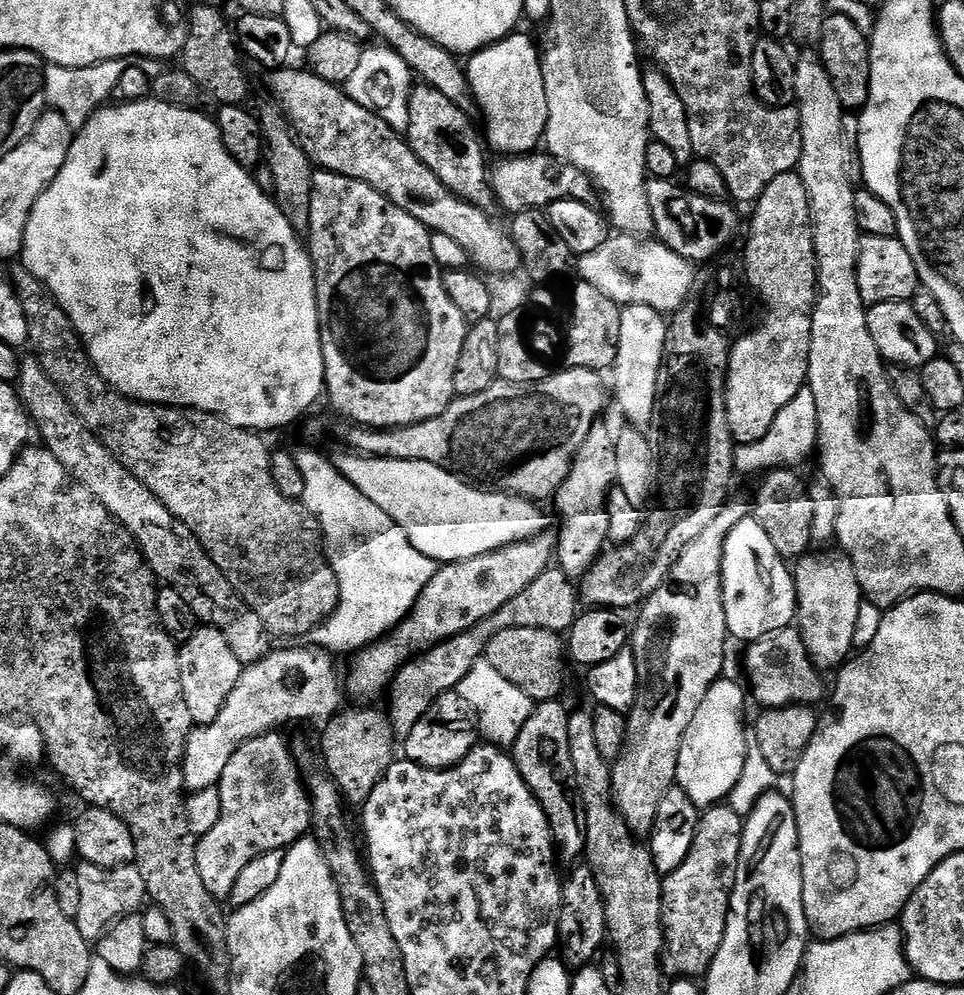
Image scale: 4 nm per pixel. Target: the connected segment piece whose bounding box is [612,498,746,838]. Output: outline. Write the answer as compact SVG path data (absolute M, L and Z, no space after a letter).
M729 499L723 510L690 542L690 546L674 562L668 579L654 594L644 601L639 609L640 617L636 620L636 628L630 632L630 651L634 654L640 679L640 693L636 699L636 707L627 713L628 736L624 739L624 748L620 756L612 764L612 800L620 811L621 818L630 826L637 836L644 838L651 833L658 802L676 784L678 770L678 750L682 750L682 738L686 734L686 726L694 722L694 714L698 714L698 706L702 706L702 698L706 698L706 690L714 681L721 679L724 672L724 647L730 644L726 614L724 613L724 595L722 594L722 554L728 531L739 520L745 519L746 508Z

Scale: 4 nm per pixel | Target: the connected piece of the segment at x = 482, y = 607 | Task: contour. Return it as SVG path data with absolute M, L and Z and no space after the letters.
M545 530L517 544L494 550L490 554L478 554L478 558L466 558L453 564L440 566L418 597L411 612L383 639L366 645L351 657L352 665L346 668L346 692L356 702L376 702L389 691L397 672L417 654L468 632L478 622L498 614L510 598L522 594L534 578L538 578L553 563L557 537Z

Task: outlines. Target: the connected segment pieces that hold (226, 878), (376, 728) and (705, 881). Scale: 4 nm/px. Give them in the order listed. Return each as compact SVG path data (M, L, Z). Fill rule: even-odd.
M275 731L262 734L258 738L250 738L250 742L234 750L234 758L230 758L226 770L222 770L222 778L218 785L222 814L218 814L214 830L199 837L196 842L198 874L206 890L210 890L210 894L218 901L227 901L234 890L234 881L238 874L242 874L242 870L250 866L254 858L262 858L262 854L271 852L284 852L293 844L297 844L303 836L309 835L312 827L312 803L308 797L308 790L304 787L304 778L300 775L300 768L292 756L289 741L284 741L280 735L279 731Z
M376 706L352 707L356 708L341 710L323 725L324 737L318 746L322 751L323 765L340 787L345 801L349 805L363 806L370 794L374 794L374 786L382 782L386 770L390 770L397 759L398 737L392 728L392 721L381 709L379 712Z
M727 803L712 805L700 817L700 825L694 834L694 846L690 846L690 854L678 870L663 877L662 883L662 918L664 919L664 954L662 967L668 978L703 978L707 976L714 962L714 954L718 954L718 946L722 946L722 938L726 934L728 914L732 906L732 891L736 885L738 862L742 850L742 834L745 817L734 814Z

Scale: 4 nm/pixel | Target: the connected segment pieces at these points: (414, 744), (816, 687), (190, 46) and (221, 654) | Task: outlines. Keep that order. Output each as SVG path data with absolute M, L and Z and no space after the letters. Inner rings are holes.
M457 690L442 694L442 698L438 698L438 702L434 702L434 706L430 706L430 710L426 710L426 714L422 714L422 719L415 724L414 730L410 730L410 734L403 737L402 752L407 759L416 764L421 764L424 768L452 768L455 764L461 764L470 755L473 748L477 747L477 744L478 721L476 711L470 701L462 698L462 694Z
M789 626L781 632L763 636L761 640L753 640L747 648L748 653L744 656L744 668L748 671L747 683L750 685L751 699L753 696L760 703L761 709L781 708L791 704L819 705L819 700L824 696L824 680L820 677L823 675L795 627Z
M200 4L191 9L188 16L188 37L182 53L182 70L198 82L201 93L213 96L217 105L243 105L248 96L248 76L244 73L245 61L242 59L240 45L236 42L233 25L216 8Z
M207 626L197 627L196 633L183 641L179 653L182 694L186 698L186 706L190 706L193 725L214 722L214 718L222 714L222 706L226 706L226 698L230 698L230 690L234 690L238 682L242 671L240 659L234 650L230 650L230 642L222 638L219 630Z

